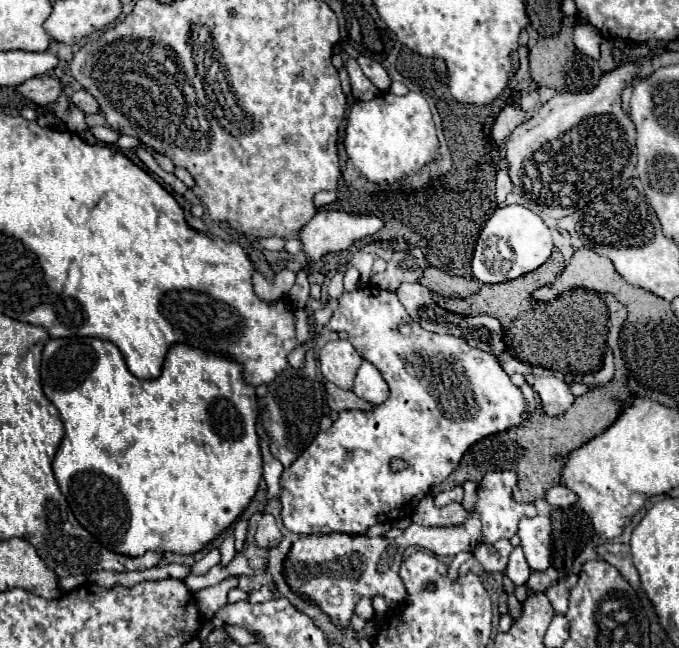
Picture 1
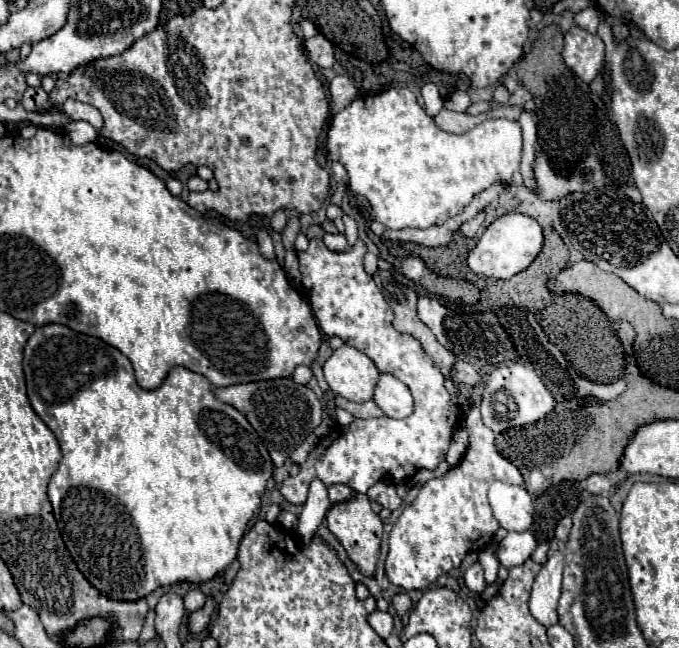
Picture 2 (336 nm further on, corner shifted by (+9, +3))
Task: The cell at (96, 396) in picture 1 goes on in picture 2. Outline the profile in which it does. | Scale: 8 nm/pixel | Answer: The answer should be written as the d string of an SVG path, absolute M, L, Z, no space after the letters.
M55 323L37 327L37 331L29 337L29 341L25 345L23 369L25 369L25 377L27 377L27 395L29 395L31 407L45 421L45 425L55 433L55 437L61 445L61 453L63 453L63 457L59 461L59 469L53 473L53 477L49 481L49 499L53 505L53 515L57 519L61 537L63 537L71 557L79 565L79 571L91 581L91 585L95 585L103 595L107 595L111 599L133 601L133 599L149 595L157 587L167 587L167 585L175 585L181 581L203 583L203 581L215 577L217 573L221 573L235 559L239 541L245 533L245 527L247 527L249 519L253 517L253 513L259 509L261 495L265 493L265 483L271 477L273 463L271 463L271 457L269 457L265 445L261 443L259 435L249 425L249 421L243 417L243 413L239 413L231 405L221 403L215 397L211 383L203 375L199 375L191 369L185 369L185 367L171 367L169 375L161 387L157 387L153 391L141 389L135 383L131 361L121 351L103 343L97 337L75 333L69 327L55 325Z

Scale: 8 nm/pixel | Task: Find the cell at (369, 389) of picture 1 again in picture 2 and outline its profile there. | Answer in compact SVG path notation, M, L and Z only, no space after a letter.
M389 373L379 375L373 401L385 415L395 419L403 419L413 413L413 397L409 393L409 387Z

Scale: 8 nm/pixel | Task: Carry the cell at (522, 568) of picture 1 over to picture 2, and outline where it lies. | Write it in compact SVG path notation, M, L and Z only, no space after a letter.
M525 531L525 533L507 533L507 537L499 545L499 553L497 553L499 563L507 569L523 565L531 557L535 547L537 547L537 541L529 531Z

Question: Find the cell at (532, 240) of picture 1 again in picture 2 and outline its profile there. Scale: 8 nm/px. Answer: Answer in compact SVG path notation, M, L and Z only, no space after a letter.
M507 213L495 219L479 237L477 245L471 249L467 263L473 273L489 277L489 279L509 279L521 271L525 271L537 253L543 247L543 233L541 225L523 213Z

